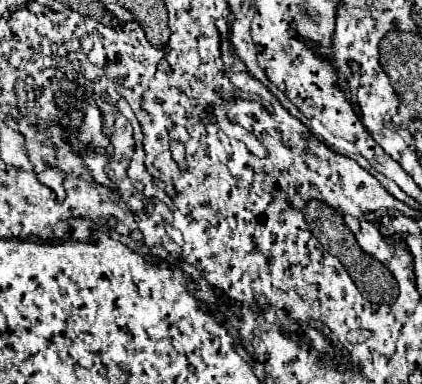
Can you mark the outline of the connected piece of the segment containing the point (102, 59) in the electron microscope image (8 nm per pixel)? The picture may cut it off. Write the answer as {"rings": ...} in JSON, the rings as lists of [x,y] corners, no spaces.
{"rings":[[[94,30],[93,32],[94,46],[90,51],[90,61],[98,66],[103,66],[108,63],[103,45],[98,36],[98,32]]]}

